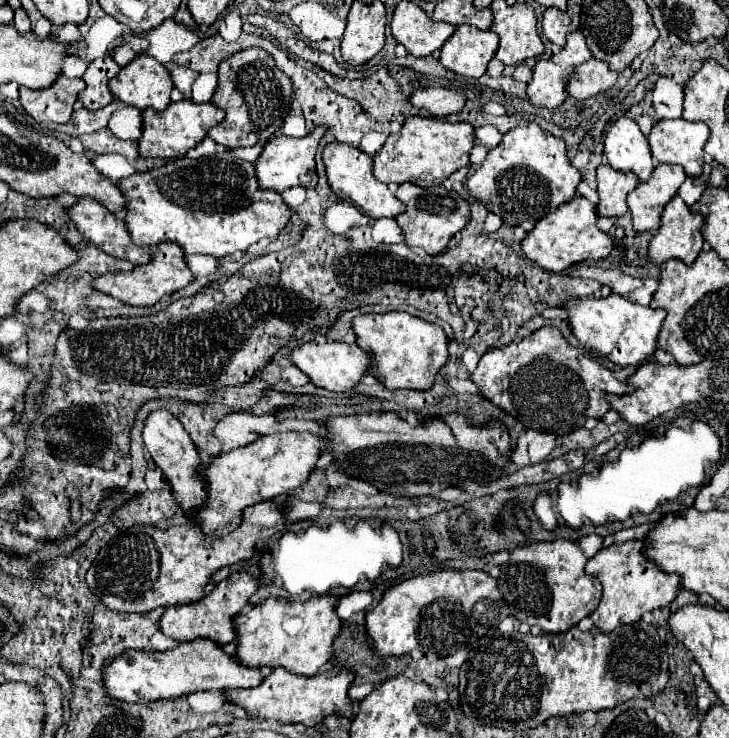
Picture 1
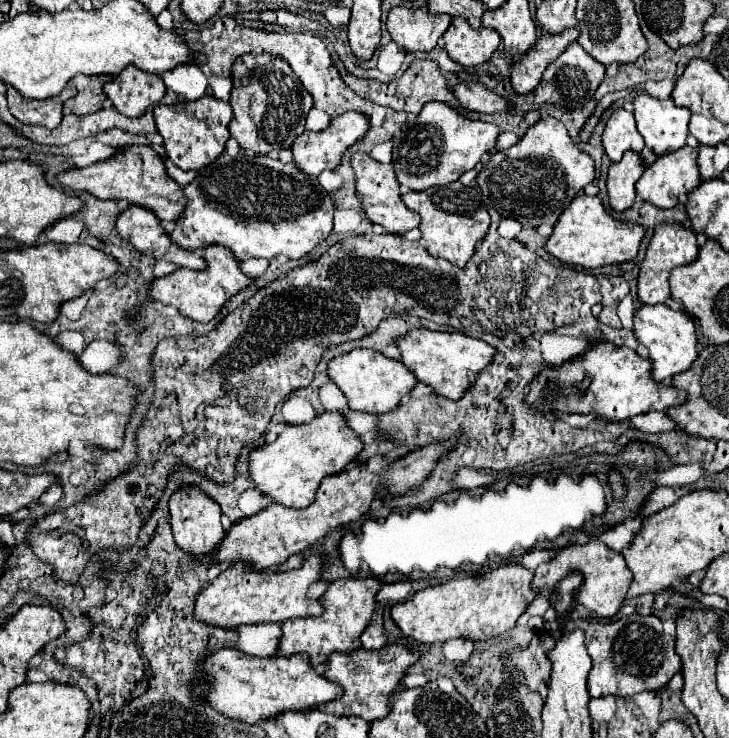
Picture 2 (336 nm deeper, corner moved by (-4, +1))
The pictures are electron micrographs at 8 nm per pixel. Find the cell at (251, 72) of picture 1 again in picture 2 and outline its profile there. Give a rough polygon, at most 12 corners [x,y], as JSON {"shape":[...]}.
{"shape":[[284,58],[232,66],[230,136],[246,150],[290,148],[312,96]]}

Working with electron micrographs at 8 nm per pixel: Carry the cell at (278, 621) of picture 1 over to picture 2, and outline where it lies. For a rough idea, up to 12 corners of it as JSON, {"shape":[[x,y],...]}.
{"shape":[[340,578],[324,612],[282,624],[280,656],[360,648],[374,612],[376,578]]}

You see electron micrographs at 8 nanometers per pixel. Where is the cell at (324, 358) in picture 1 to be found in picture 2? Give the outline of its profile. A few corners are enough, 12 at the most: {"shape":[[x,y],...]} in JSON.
{"shape":[[356,348],[328,362],[352,410],[384,414],[418,382],[400,360]]}

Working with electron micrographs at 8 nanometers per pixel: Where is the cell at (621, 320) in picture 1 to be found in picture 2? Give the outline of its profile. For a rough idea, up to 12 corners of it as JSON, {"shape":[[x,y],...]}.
{"shape":[[644,304],[634,336],[666,382],[696,360],[696,326],[684,310]]}

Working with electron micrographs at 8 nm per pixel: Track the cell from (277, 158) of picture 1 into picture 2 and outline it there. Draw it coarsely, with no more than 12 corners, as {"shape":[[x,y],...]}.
{"shape":[[360,112],[334,118],[322,132],[292,144],[294,164],[308,176],[334,170],[368,130]]}

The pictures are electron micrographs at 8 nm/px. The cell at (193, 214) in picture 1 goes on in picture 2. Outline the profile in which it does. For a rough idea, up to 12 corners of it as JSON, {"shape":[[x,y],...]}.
{"shape":[[226,152],[168,232],[238,260],[302,258],[334,202],[292,162]]}

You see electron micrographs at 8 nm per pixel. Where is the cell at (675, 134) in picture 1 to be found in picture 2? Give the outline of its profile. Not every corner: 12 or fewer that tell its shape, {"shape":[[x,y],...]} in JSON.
{"shape":[[642,92],[634,118],[656,156],[686,144],[690,110]]}

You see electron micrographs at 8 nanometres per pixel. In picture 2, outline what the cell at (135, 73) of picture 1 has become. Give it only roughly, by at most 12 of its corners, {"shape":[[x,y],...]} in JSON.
{"shape":[[126,66],[104,92],[124,116],[164,98],[158,74]]}

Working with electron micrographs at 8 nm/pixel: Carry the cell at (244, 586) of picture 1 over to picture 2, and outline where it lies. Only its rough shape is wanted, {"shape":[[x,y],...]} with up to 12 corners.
{"shape":[[322,560],[256,572],[234,564],[204,588],[194,616],[210,626],[320,616],[306,598]]}

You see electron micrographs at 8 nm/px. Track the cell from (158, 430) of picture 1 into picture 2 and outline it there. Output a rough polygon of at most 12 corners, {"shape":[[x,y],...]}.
{"shape":[[198,486],[170,496],[182,550],[210,556],[224,538],[220,506]]}

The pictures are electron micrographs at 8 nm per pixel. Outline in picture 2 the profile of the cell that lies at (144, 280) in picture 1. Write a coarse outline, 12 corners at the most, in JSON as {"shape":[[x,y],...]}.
{"shape":[[204,248],[204,270],[154,278],[152,300],[210,322],[252,280],[234,254]]}

